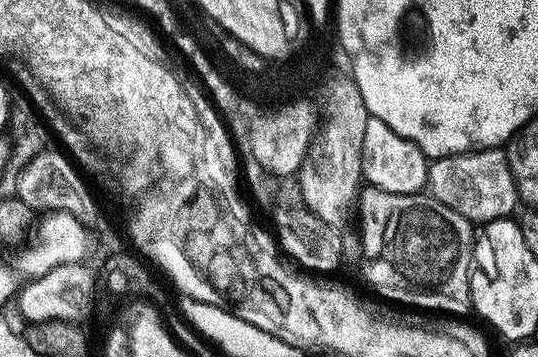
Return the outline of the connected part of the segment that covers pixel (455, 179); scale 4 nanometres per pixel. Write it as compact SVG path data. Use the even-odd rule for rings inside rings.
M473 148L466 154L431 159L426 190L431 197L446 204L446 208L454 208L458 216L466 216L466 220L473 224L493 222L515 215L516 206L518 207L516 181L510 172L508 155L500 148Z

